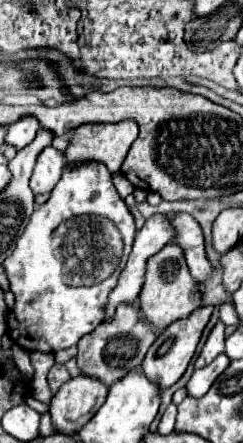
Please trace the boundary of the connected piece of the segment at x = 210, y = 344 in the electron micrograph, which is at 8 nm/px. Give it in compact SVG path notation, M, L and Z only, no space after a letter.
M219 322L219 324L213 328L213 332L211 332L209 338L207 338L207 344L203 346L203 350L201 350L201 354L199 354L197 362L195 362L195 368L203 368L203 366L207 366L209 362L213 362L213 360L225 350L223 328L225 328L223 322Z

